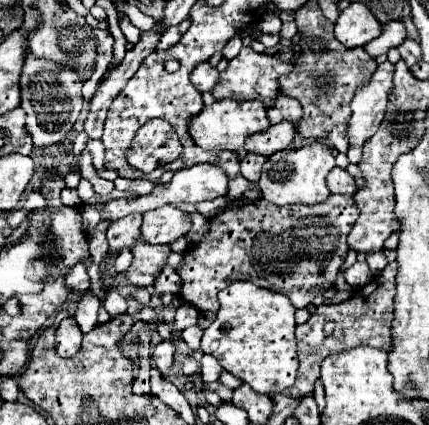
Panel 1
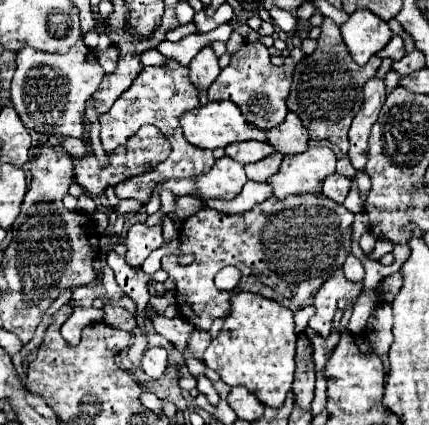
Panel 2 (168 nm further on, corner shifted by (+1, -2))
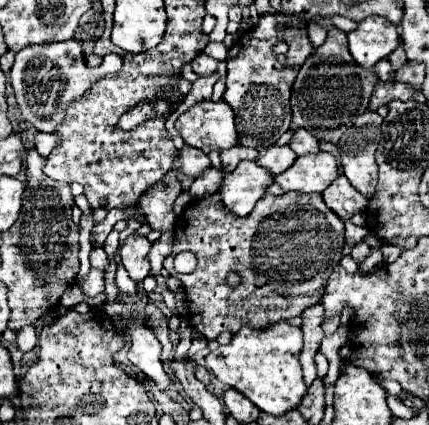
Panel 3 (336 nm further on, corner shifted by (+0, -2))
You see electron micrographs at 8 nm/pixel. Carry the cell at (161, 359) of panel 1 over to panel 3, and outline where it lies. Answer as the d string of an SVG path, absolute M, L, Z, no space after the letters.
M120 318L122 326L128 326L130 330L130 350L128 350L128 360L140 368L148 378L152 378L156 382L156 386L160 390L166 390L170 386L170 378L166 376L164 368L162 368L162 360L160 360L160 352L162 346L158 342L158 338L154 336L154 332L134 320L128 318Z

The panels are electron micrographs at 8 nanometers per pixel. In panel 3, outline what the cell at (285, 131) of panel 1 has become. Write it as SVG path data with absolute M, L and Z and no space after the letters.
M234 146L228 150L220 152L220 160L222 160L222 170L224 172L232 172L242 160L256 160L258 150L254 148L244 148L244 146Z

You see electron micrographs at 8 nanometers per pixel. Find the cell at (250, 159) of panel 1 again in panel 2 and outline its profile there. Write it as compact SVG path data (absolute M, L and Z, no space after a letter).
M275 152L275 154L271 154L271 156L267 156L265 160L247 164L247 166L245 166L247 178L249 178L249 180L255 180L255 182L265 182L269 176L273 176L273 174L279 170L281 160L283 160L283 156L281 156L279 152Z

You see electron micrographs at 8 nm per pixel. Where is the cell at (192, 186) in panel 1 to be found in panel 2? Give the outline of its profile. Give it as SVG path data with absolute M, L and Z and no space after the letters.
M223 156L215 162L215 166L201 174L191 178L195 184L195 196L201 200L211 200L211 198L221 198L221 200L233 200L243 184L247 182L243 164L235 162L229 156Z

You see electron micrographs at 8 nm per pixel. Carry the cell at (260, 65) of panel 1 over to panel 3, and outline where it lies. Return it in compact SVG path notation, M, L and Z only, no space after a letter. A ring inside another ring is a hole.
M282 8L260 14L260 20L248 32L244 32L234 46L228 52L228 76L226 76L226 92L224 100L232 106L234 118L236 118L236 130L238 130L238 144L240 146L250 146L250 148L268 148L274 146L276 140L290 130L290 92L292 84L296 80L298 68L306 62L306 58L314 52L312 42L308 40L306 34L306 22L296 18L296 16L284 16ZM286 20L298 20L298 28L286 28L284 32L278 32L278 24L288 26L290 22ZM278 42L286 42L290 46L286 54L286 64L282 68L276 66L276 52L274 46Z

